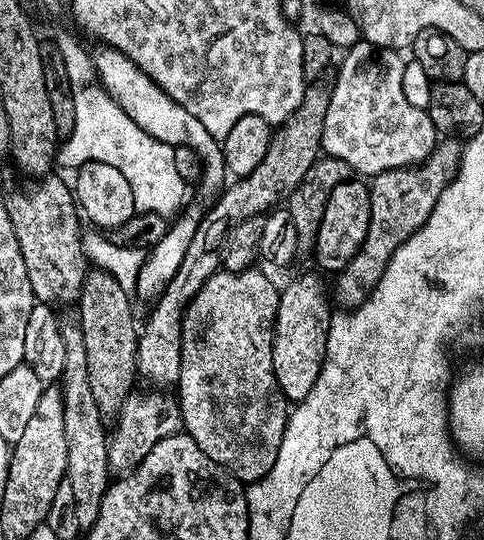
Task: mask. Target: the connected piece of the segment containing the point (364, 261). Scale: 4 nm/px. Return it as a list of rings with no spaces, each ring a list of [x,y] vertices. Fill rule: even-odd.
[[[445,137],[438,142],[433,151],[414,167],[400,167],[372,176],[368,184],[371,197],[371,225],[359,253],[341,271],[336,272],[337,284],[331,287],[334,300],[341,302],[345,309],[358,307],[369,294],[373,286],[383,275],[395,249],[403,245],[427,221],[431,209],[439,201],[443,189],[457,174],[461,163],[462,140],[456,137]],[[337,298],[337,299],[336,299]]]

